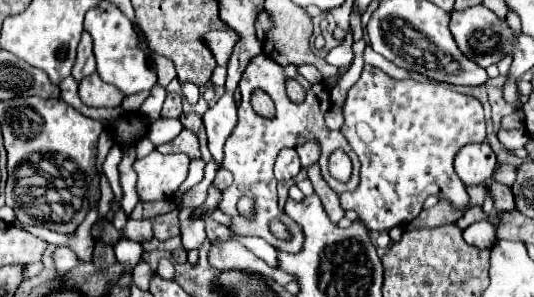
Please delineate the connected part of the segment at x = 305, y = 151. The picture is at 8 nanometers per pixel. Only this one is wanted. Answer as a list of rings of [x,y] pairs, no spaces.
[[[309,140],[309,142],[301,144],[301,146],[297,146],[295,150],[297,150],[299,158],[301,158],[301,166],[305,166],[305,168],[319,160],[319,142],[315,142],[315,140]]]

